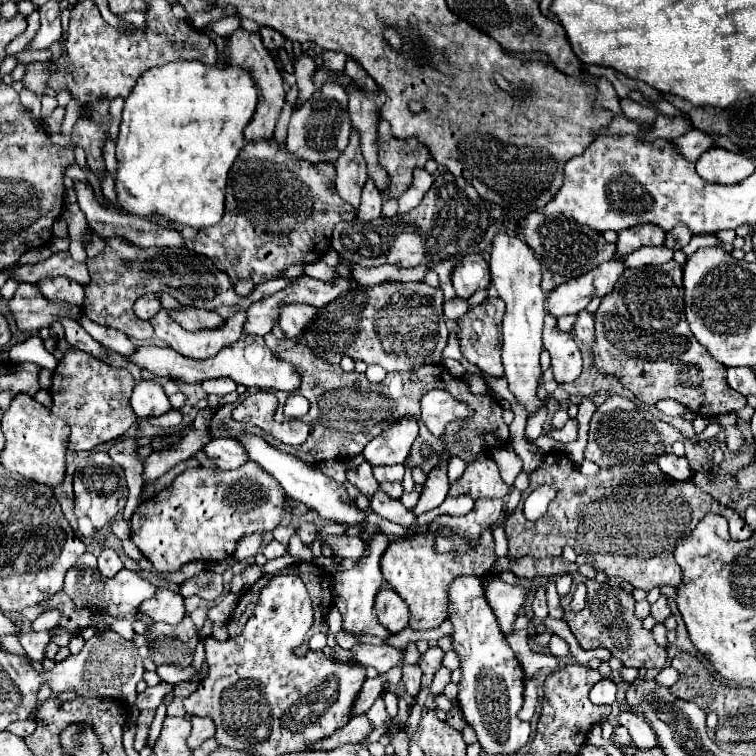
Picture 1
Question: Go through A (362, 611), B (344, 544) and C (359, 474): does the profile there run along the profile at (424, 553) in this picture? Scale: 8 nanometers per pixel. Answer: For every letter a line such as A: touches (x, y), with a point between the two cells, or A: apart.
A: touches (379, 562)
B: apart
C: apart

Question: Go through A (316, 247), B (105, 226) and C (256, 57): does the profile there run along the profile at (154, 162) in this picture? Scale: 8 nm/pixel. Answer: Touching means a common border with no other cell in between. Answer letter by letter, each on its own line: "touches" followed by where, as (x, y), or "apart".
A: touches (225, 190)
B: touches (138, 215)
C: touches (256, 92)

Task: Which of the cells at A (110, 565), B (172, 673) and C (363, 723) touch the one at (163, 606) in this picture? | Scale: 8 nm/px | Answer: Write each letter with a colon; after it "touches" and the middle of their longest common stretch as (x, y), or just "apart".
A: apart
B: apart
C: apart

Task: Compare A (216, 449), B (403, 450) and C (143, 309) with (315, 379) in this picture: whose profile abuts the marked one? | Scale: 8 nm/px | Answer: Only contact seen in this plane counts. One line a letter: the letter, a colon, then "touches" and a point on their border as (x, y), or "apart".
A: touches (220, 436)
B: touches (387, 426)
C: apart

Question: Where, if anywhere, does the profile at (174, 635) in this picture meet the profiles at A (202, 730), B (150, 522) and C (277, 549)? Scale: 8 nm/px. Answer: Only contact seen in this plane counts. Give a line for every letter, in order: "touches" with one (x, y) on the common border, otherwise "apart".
A: apart
B: apart
C: apart

